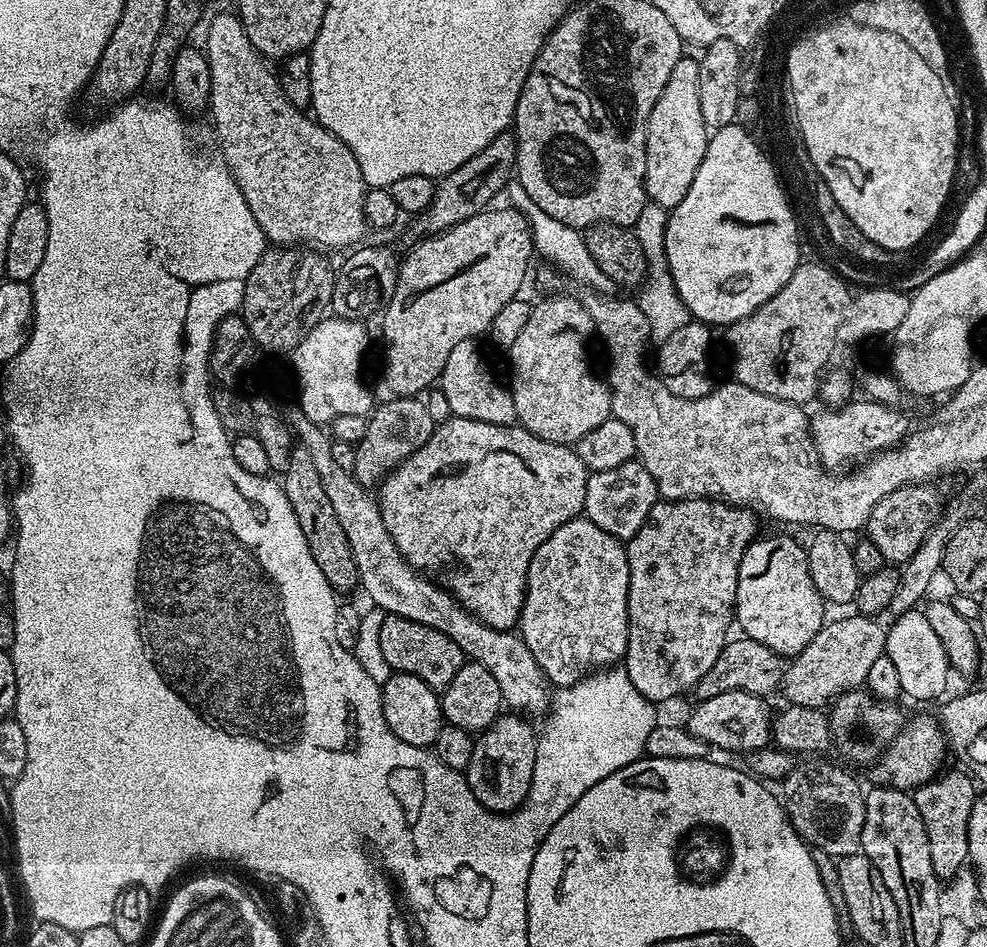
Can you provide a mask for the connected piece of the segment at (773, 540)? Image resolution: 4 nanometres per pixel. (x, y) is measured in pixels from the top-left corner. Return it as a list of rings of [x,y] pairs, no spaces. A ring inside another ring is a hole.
[[[764,536],[753,540],[752,545],[742,554],[742,566],[738,566],[738,586],[736,587],[735,623],[747,639],[762,642],[762,646],[770,646],[780,656],[791,658],[806,647],[822,630],[826,623],[824,608],[826,601],[818,594],[814,586],[814,578],[810,578],[808,553],[803,543],[799,544],[792,536]]]

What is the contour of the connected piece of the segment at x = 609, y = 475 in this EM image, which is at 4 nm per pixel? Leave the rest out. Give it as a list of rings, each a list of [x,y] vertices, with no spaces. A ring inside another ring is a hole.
[[[635,459],[622,466],[614,466],[614,470],[602,470],[589,475],[583,515],[614,539],[627,542],[634,538],[634,534],[638,534],[657,502],[656,479],[639,459]]]

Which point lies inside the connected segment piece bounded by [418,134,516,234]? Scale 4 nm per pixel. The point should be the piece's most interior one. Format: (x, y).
(465, 192)

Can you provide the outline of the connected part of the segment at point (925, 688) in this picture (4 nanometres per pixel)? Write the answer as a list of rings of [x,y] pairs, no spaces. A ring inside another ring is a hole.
[[[923,611],[903,612],[894,622],[892,632],[886,638],[884,650],[898,670],[900,690],[905,697],[909,696],[912,700],[939,701],[945,695],[943,692],[948,688],[948,672],[950,673],[947,651],[943,649],[938,634],[934,634]]]

